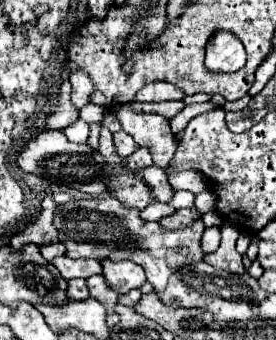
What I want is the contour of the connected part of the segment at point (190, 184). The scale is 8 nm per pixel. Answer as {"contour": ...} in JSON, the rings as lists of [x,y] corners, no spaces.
{"contour":[[[187,170],[187,172],[171,172],[169,174],[169,184],[173,190],[189,190],[193,194],[199,194],[207,190],[207,182],[201,172]]]}

